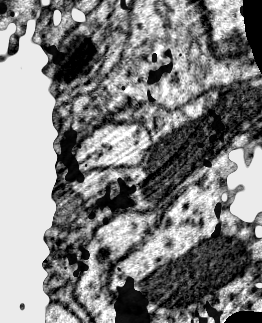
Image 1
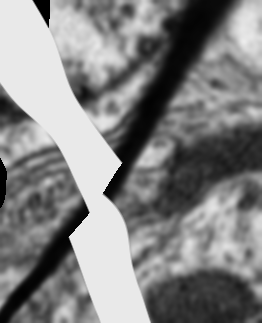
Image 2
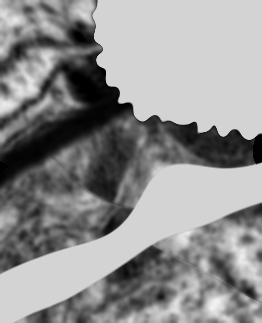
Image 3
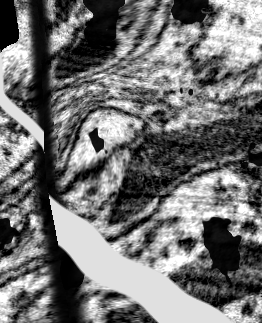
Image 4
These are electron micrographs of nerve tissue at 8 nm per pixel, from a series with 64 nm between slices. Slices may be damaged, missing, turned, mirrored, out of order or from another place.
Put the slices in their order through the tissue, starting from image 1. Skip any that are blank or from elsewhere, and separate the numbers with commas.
1, 2, 4, 3

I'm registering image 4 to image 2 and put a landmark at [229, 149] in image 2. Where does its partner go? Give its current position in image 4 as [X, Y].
[185, 139]

